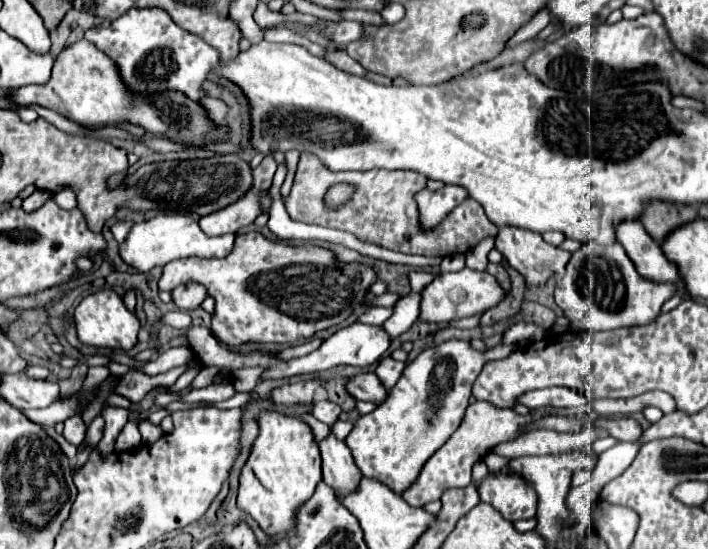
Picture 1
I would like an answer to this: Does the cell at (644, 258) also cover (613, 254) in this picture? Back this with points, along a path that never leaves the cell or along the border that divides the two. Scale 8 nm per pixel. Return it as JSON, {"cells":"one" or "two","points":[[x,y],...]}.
{"cells":"two","points":[[616,242],[623,246],[629,259],[633,261],[637,271],[643,277],[656,282],[671,282],[678,287],[678,293],[661,307],[660,314]]}

